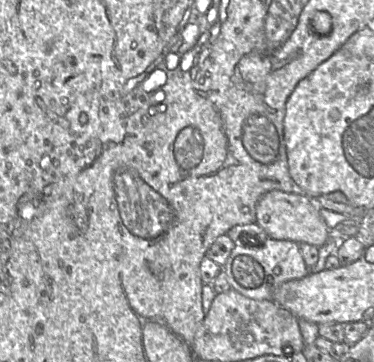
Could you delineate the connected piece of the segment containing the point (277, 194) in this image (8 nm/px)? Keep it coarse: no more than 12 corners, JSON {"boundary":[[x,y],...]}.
{"boundary":[[272,190],[256,205],[269,238],[319,248],[332,235],[314,200]]}

